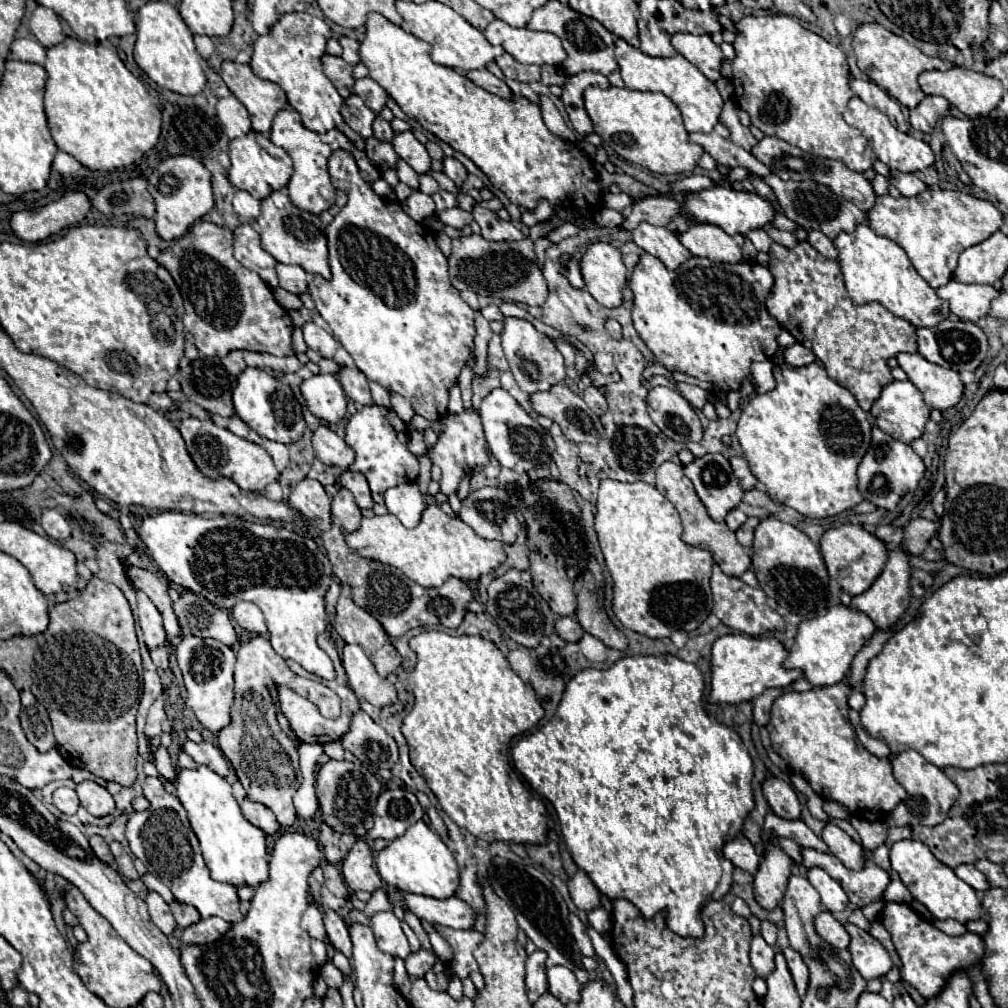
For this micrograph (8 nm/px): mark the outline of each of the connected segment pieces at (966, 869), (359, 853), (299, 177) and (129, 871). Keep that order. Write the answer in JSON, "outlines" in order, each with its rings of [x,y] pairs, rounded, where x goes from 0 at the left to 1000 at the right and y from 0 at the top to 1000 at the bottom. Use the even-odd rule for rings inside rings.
{"outlines":[[[[953,857],[953,859],[949,859],[949,861],[947,861],[947,867],[949,867],[955,875],[959,875],[961,879],[965,879],[969,885],[975,885],[975,883],[981,881],[979,871],[977,871],[965,857]]],[[[354,833],[340,853],[340,871],[350,885],[372,885],[380,879],[380,873],[370,859],[370,845],[362,833]]],[[[283,107],[283,109],[275,111],[275,115],[271,117],[269,141],[275,143],[275,145],[279,145],[289,155],[289,159],[291,159],[291,175],[289,175],[289,179],[285,183],[287,196],[291,198],[291,202],[295,206],[311,210],[311,212],[318,212],[320,208],[326,208],[332,202],[332,187],[330,187],[328,179],[326,179],[326,171],[324,171],[324,159],[326,159],[326,155],[328,155],[330,149],[334,149],[334,147],[344,149],[352,157],[358,175],[366,183],[370,183],[372,179],[378,177],[376,169],[366,161],[366,157],[362,155],[362,151],[354,149],[352,143],[346,141],[340,131],[336,131],[334,127],[330,127],[326,131],[320,131],[320,133],[311,131],[311,129],[307,129],[307,127],[303,127],[299,123],[299,115],[291,107]]],[[[112,833],[108,839],[110,839],[110,845],[112,845],[114,855],[116,855],[116,859],[118,859],[118,865],[120,865],[122,869],[130,871],[130,873],[138,871],[138,867],[136,867],[134,859],[132,859],[132,853],[130,853],[130,849],[122,843],[122,839],[120,839],[118,835],[114,835],[114,833]]]]}

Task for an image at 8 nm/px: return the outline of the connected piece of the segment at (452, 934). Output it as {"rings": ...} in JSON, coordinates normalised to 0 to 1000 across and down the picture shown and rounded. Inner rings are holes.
{"rings":[[[430,917],[432,925],[436,925],[447,938],[449,950],[443,954],[443,960],[453,970],[463,970],[467,964],[473,964],[475,958],[469,950],[469,942],[477,937],[479,927],[473,923],[449,923],[449,921],[434,921]]]}

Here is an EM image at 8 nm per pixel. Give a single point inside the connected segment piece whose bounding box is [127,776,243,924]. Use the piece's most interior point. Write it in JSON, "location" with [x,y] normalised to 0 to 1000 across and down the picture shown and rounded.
{"location":[160,831]}

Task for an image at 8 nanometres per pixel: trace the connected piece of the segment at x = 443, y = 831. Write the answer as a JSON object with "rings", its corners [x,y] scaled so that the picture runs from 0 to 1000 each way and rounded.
{"rings":[[[428,800],[426,802],[426,813],[428,813],[428,821],[438,829],[438,833],[443,833],[443,819],[439,817],[439,813],[438,813],[438,810],[434,808],[434,804]]]}

